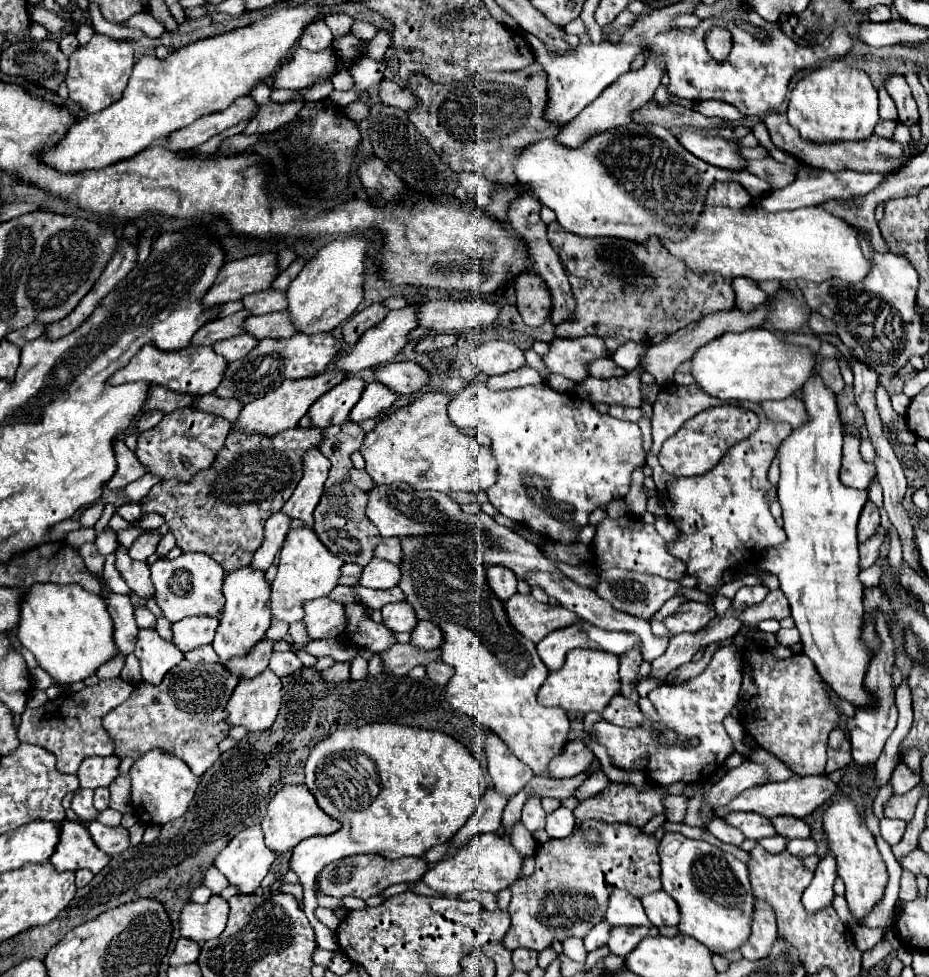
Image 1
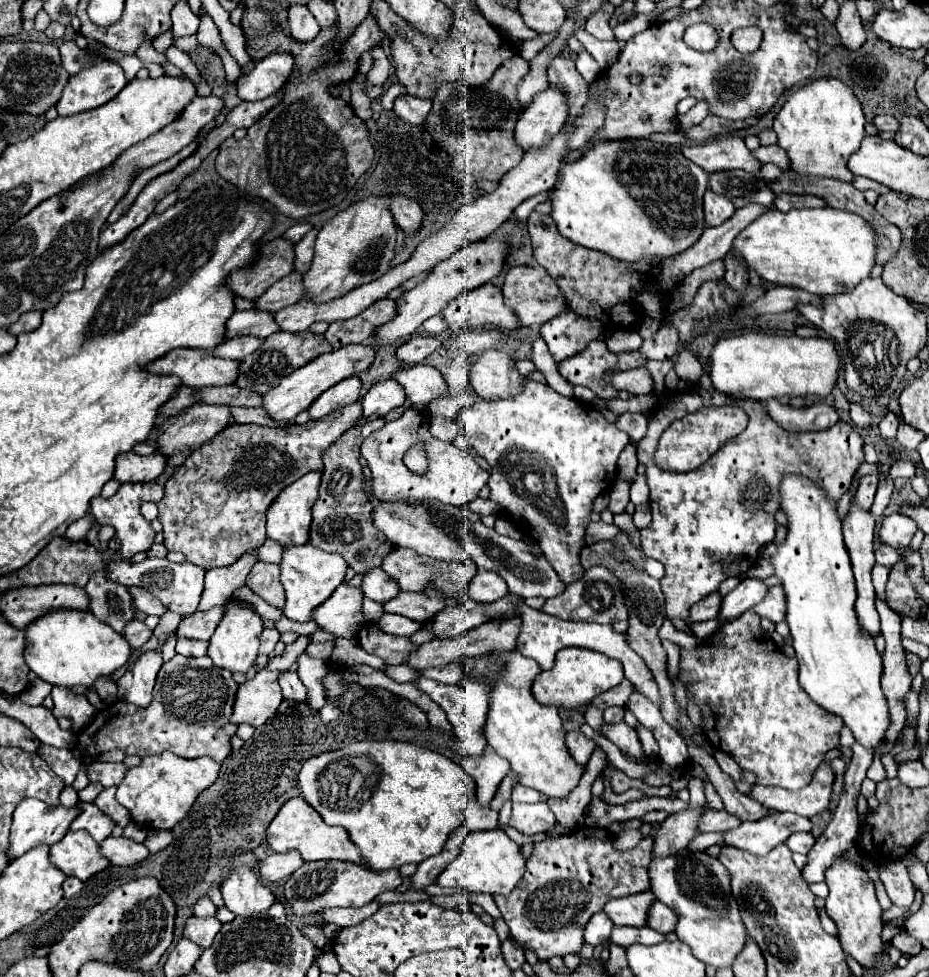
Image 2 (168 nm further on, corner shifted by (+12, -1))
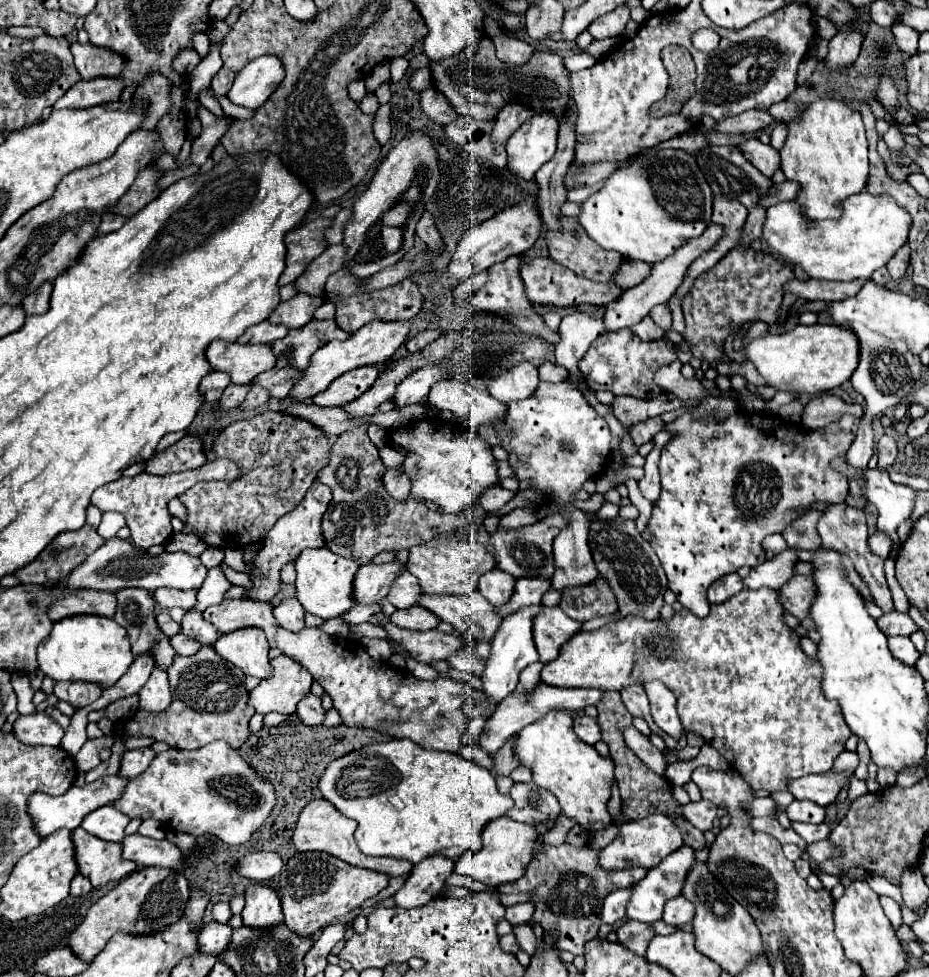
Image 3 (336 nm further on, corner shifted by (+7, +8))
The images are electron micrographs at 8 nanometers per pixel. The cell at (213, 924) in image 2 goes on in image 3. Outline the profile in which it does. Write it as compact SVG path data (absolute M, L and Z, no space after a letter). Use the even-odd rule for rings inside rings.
M207 922L199 930L199 950L205 954L219 956L231 940L231 926L219 922Z

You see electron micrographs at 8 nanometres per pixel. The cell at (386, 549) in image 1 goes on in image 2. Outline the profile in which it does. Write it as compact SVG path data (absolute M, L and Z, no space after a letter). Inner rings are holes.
M396 547L384 559L382 569L388 573L388 577L398 581L402 591L424 593L426 589L436 589L442 595L448 595L450 599L456 599L456 601L460 599L462 591L468 587L468 583L476 575L476 563L472 563L472 561L466 561L466 563L446 563L446 561L438 561L438 559L428 559L424 555L416 555L416 551L402 549L402 547Z

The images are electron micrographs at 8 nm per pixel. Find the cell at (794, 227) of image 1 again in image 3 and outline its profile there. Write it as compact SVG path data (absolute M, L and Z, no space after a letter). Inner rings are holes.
M869 192L849 196L841 208L843 212L837 220L809 220L805 208L795 200L775 204L767 208L761 240L773 258L793 268L801 266L809 278L837 282L871 278L907 242L911 216L891 196L873 196Z

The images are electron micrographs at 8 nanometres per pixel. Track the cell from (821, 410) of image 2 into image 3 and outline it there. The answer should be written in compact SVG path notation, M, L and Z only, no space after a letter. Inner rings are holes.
M823 394L823 396L817 396L817 398L809 400L809 404L803 410L801 424L809 430L817 430L817 428L823 428L831 422L837 422L847 412L857 416L857 418L863 416L863 408L859 404L849 406L833 394Z

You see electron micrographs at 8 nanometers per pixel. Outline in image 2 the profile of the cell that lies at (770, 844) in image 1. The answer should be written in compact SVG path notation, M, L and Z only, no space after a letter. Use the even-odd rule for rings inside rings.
M770 811L760 821L744 821L736 829L726 831L724 843L752 851L756 855L764 855L772 847L784 843L792 833L810 829L812 823L808 817L800 817L796 813Z

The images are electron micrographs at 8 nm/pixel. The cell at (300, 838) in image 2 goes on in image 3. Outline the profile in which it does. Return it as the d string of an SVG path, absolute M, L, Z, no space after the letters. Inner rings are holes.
M311 800L299 812L299 818L295 822L291 840L293 840L293 846L299 852L309 852L309 850L327 852L327 854L333 854L333 856L345 860L347 864L353 864L353 866L359 866L359 868L377 870L377 872L383 872L383 874L389 874L389 876L403 876L403 874L411 872L411 868L413 868L411 862L401 862L399 858L369 858L367 854L361 854L361 850L357 848L355 836L353 836L355 828L357 828L357 822L353 822L351 818L345 818L327 800Z

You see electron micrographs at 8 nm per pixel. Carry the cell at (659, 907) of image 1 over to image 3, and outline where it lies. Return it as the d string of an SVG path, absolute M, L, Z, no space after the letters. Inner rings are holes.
M677 896L677 898L671 898L665 904L663 920L671 926L679 926L679 924L685 924L685 922L691 922L693 914L695 914L693 904L689 900L685 900L683 896Z

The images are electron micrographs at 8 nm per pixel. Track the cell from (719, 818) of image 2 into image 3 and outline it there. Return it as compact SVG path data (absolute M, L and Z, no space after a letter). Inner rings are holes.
M699 800L699 802L689 802L683 806L683 816L693 824L697 826L699 830L711 830L713 828L713 822L717 818L717 806L705 802L705 800Z

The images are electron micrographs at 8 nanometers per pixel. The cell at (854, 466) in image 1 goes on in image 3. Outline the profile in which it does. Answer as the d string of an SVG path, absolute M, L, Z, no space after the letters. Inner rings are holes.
M737 410L725 420L717 420L713 412L707 412L703 418L695 420L687 412L665 424L663 430L671 434L671 440L661 448L661 496L653 504L649 544L661 560L669 590L673 590L683 608L691 610L699 618L709 614L707 588L717 578L731 574L741 566L753 568L765 560L761 544L767 534L787 528L801 516L801 510L813 502L839 504L849 496L847 478L833 470L831 462L849 450L855 434L841 430L837 422L805 432L783 418L777 426L771 416L745 410Z

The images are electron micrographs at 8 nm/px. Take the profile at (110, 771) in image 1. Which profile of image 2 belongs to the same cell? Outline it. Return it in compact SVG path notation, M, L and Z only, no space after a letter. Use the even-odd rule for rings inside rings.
M96 761L96 763L88 765L88 777L90 777L90 781L98 781L104 787L118 785L124 779L126 771L128 771L128 767L124 763L104 763L104 761Z

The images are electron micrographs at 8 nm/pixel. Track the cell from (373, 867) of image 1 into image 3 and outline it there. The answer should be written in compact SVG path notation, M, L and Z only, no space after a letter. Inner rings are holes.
M297 852L287 860L279 876L279 896L285 924L301 936L311 936L329 922L341 920L365 900L379 894L389 884L389 876L367 868L355 868L325 852Z

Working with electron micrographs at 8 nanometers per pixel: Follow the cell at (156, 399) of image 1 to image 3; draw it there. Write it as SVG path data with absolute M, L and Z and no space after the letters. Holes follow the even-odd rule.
M281 368L281 370L267 370L265 374L259 374L253 378L251 386L265 388L273 398L287 398L291 386L301 378L301 370L295 368Z

